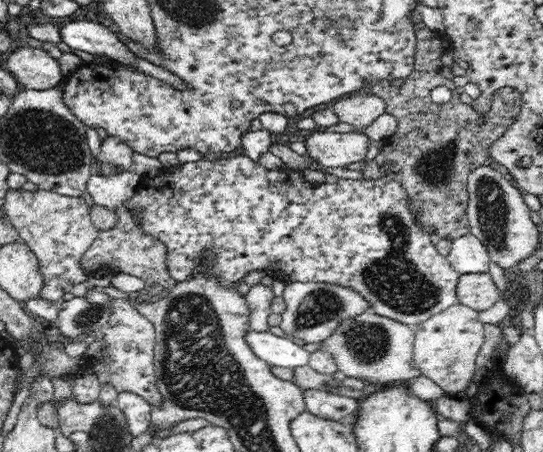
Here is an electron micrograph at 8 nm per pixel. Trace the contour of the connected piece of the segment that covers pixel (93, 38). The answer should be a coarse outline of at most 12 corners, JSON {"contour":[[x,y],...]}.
{"contour":[[72,21],[60,40],[72,49],[115,60],[184,90],[184,79],[130,53],[117,30]]}

